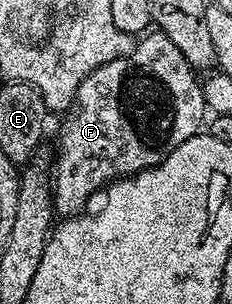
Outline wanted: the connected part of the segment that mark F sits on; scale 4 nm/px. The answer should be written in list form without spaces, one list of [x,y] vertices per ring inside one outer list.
[[[152,31],[137,40],[130,55],[98,67],[80,81],[75,102],[60,129],[60,146],[56,149],[56,173],[51,178],[52,204],[61,218],[81,213],[90,195],[121,178],[161,165],[186,139],[197,136],[206,125],[204,91],[197,70],[162,32]]]

